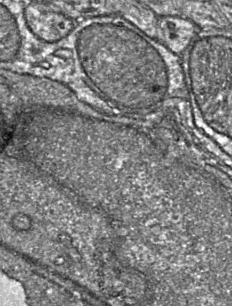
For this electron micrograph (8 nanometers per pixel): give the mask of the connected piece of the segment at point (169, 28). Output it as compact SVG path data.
M173 16L160 18L160 29L162 43L177 55L184 52L199 31L191 20Z

